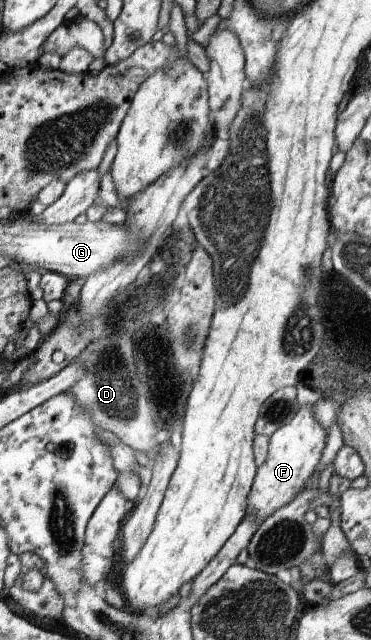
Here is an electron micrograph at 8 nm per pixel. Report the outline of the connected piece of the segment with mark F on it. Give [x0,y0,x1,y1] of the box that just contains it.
[247,406,327,526]

